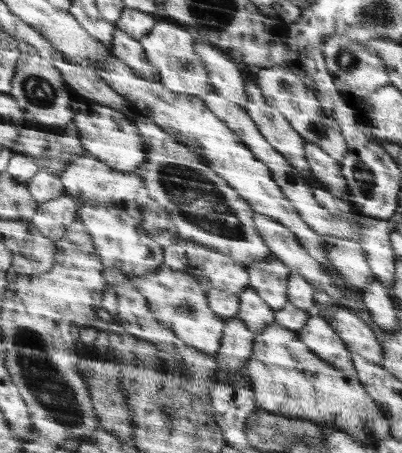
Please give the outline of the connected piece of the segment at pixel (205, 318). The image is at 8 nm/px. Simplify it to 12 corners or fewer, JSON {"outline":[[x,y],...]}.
{"outline":[[134,275],[158,323],[216,355],[227,322],[196,277]]}

